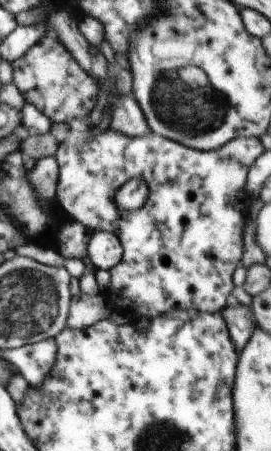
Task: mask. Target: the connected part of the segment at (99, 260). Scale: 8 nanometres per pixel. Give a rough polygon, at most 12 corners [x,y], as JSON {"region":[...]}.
{"region":[[97,230],[87,256],[110,271],[125,255],[115,234]]}

